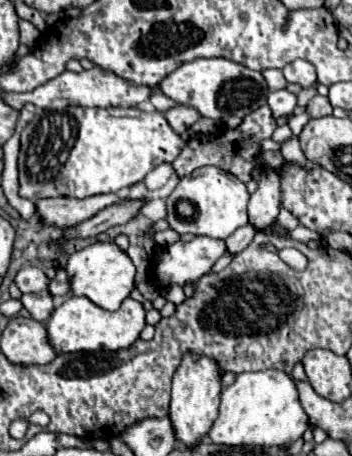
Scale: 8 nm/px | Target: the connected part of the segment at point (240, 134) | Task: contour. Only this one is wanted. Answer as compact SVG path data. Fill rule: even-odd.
M261 106L259 110L251 112L243 120L243 124L239 128L235 128L231 132L225 132L225 134L217 132L217 134L211 134L209 138L207 136L205 138L191 138L187 142L187 146L181 150L181 154L177 156L177 160L173 162L173 168L175 168L177 176L183 178L183 176L191 174L193 170L211 164L211 166L217 166L217 168L221 168L221 170L237 176L241 182L247 184L251 168L255 168L259 164L259 140L271 138L271 134L273 134L275 128L277 128L275 126L275 118L271 116L269 106ZM217 138L219 138L219 144L217 144ZM241 152L245 152L245 154L241 154Z

